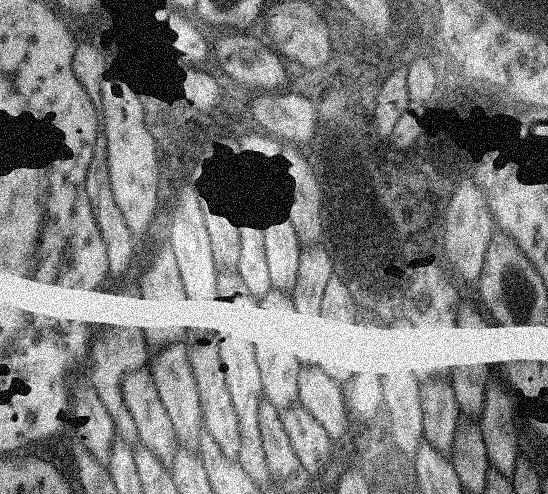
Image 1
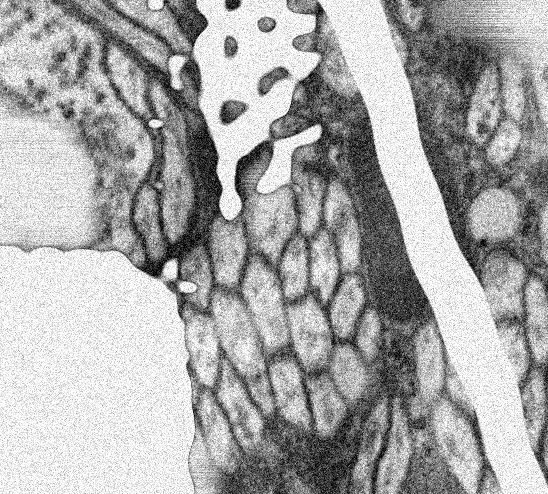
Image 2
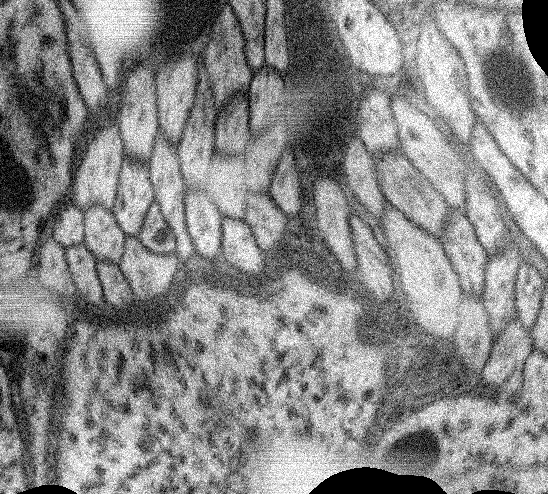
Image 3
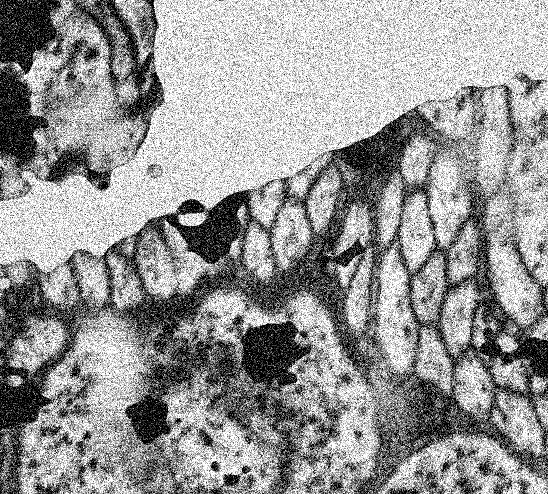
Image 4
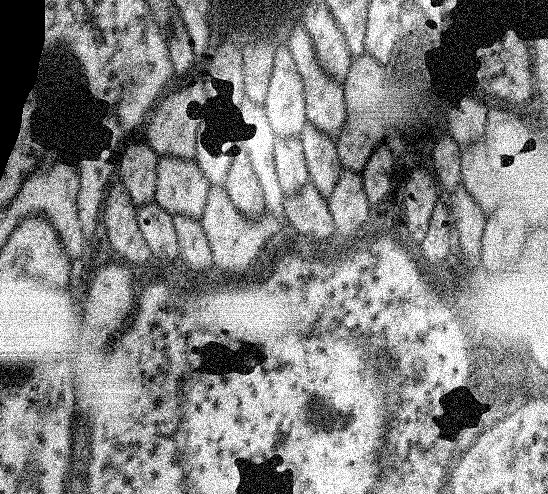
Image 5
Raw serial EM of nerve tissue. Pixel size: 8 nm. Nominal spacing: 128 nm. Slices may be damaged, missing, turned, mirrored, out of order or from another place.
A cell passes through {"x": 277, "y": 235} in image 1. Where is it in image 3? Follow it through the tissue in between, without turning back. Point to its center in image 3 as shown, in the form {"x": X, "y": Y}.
{"x": 266, "y": 94}

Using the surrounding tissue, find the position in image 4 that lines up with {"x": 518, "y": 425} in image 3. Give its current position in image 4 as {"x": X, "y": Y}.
{"x": 504, "y": 473}

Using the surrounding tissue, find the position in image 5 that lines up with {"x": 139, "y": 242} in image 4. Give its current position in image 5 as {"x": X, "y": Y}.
{"x": 210, "y": 231}

